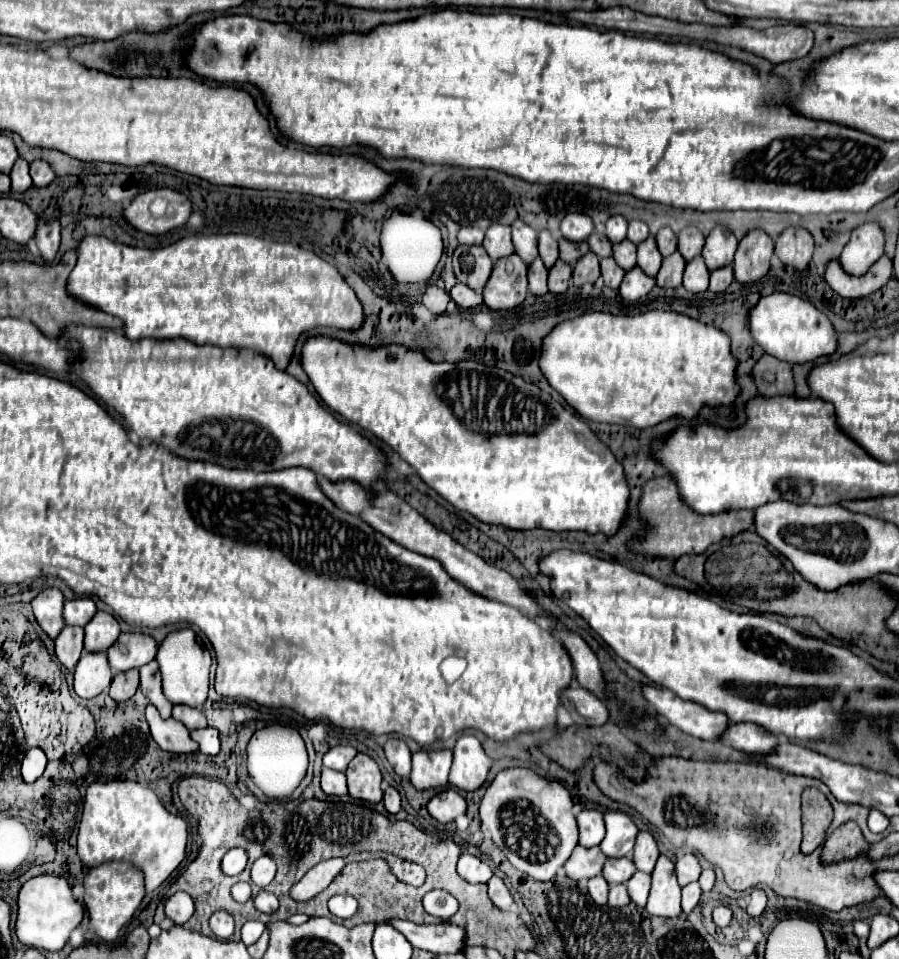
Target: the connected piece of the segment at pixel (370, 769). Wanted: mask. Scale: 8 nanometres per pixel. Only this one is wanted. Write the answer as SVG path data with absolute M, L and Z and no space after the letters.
M357 753L355 759L349 763L345 775L347 775L347 785L349 785L351 797L371 801L371 803L379 803L383 799L381 771L369 755Z

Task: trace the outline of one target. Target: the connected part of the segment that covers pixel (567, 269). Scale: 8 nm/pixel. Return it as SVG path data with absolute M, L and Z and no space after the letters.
M559 261L549 269L549 291L551 293L565 293L571 279L571 265L565 261Z

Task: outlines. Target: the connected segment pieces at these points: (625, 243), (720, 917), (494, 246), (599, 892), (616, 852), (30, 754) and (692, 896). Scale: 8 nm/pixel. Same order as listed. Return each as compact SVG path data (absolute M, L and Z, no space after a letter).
M623 239L621 243L613 245L613 257L617 265L627 271L637 263L637 245L633 245L629 239Z
M725 905L715 907L715 909L713 909L713 919L715 919L715 923L721 925L721 927L729 925L729 921L731 921L731 911L729 911L729 907L725 907Z
M491 225L485 233L485 241L483 241L485 251L489 253L489 257L493 257L493 261L497 261L499 257L507 257L511 255L513 243L511 243L511 227L507 225Z
M601 875L589 879L587 887L589 887L589 895L591 895L591 899L593 899L595 903L599 903L599 905L605 905L605 903L607 903L609 885L607 885L607 881L605 881Z
M607 811L605 813L605 827L607 827L607 835L599 845L601 851L607 857L631 855L635 837L639 833L639 829L631 821L631 817L623 811Z
M31 747L31 749L25 753L23 765L21 765L23 781L25 781L25 783L35 783L35 781L43 775L45 765L47 765L45 753L43 753L39 747Z
M689 883L683 887L681 891L681 907L683 907L683 913L691 913L691 909L697 905L699 897L701 897L701 887L699 883Z

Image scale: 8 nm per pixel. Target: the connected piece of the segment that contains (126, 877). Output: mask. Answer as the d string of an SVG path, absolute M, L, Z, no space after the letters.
M107 861L95 869L91 869L85 875L85 895L83 905L89 913L89 925L95 931L95 935L107 943L115 941L119 937L119 931L127 921L131 921L133 913L137 911L145 887L143 887L143 873L139 873L137 867L123 863L123 861Z

